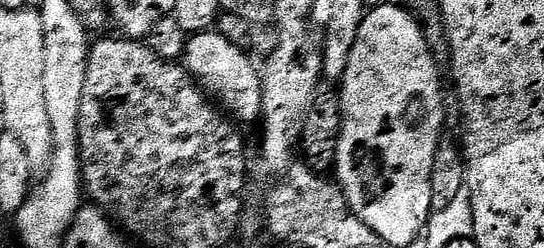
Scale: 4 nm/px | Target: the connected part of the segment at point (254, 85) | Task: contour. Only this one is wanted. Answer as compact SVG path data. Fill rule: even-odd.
M210 29L207 31L199 31L188 36L183 56L183 66L189 72L190 76L234 120L242 119L245 123L253 123L257 119L258 122L262 118L261 88L263 86L263 79L259 74L259 67L256 67L227 36L216 35L215 32L216 30Z

